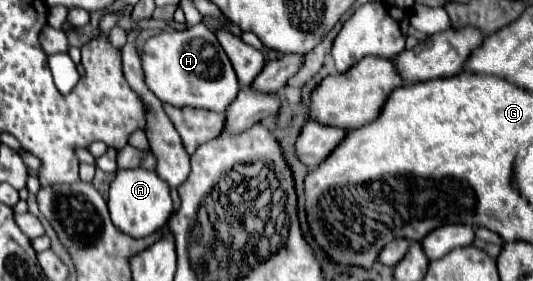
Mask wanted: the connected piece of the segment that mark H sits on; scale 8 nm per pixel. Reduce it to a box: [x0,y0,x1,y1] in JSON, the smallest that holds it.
[141,22,239,112]

